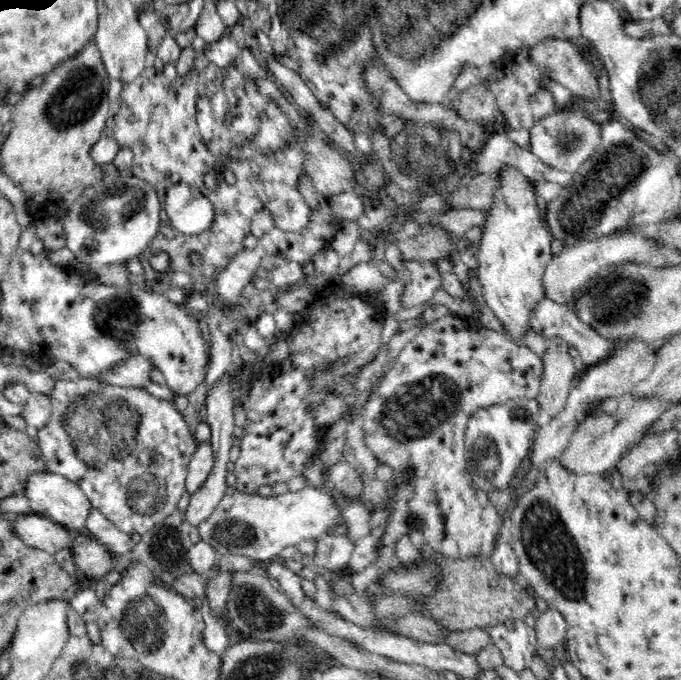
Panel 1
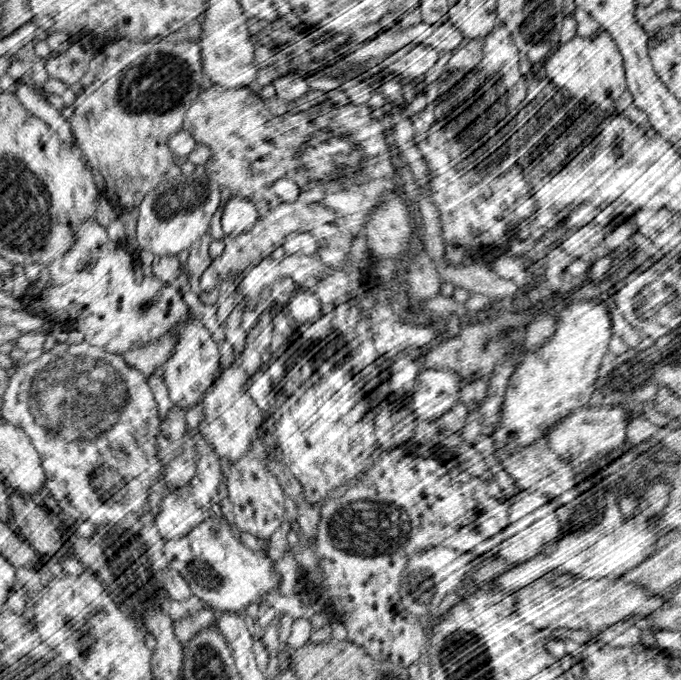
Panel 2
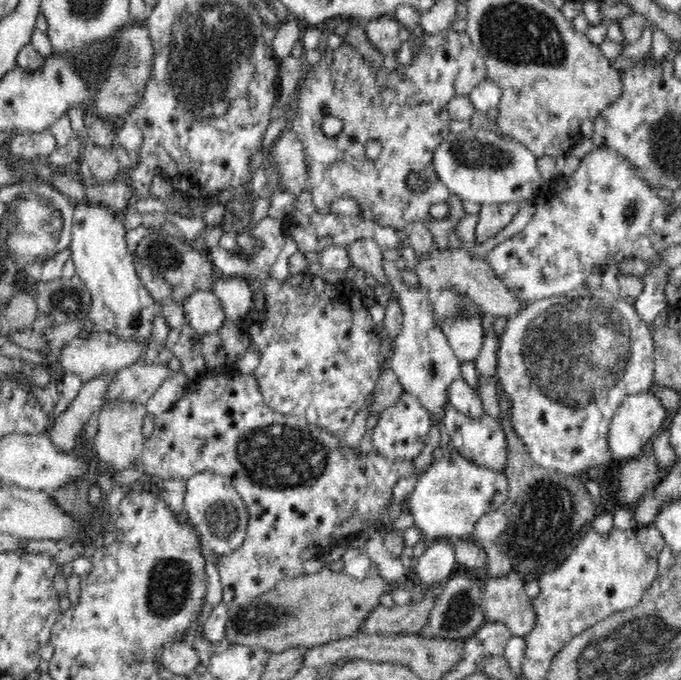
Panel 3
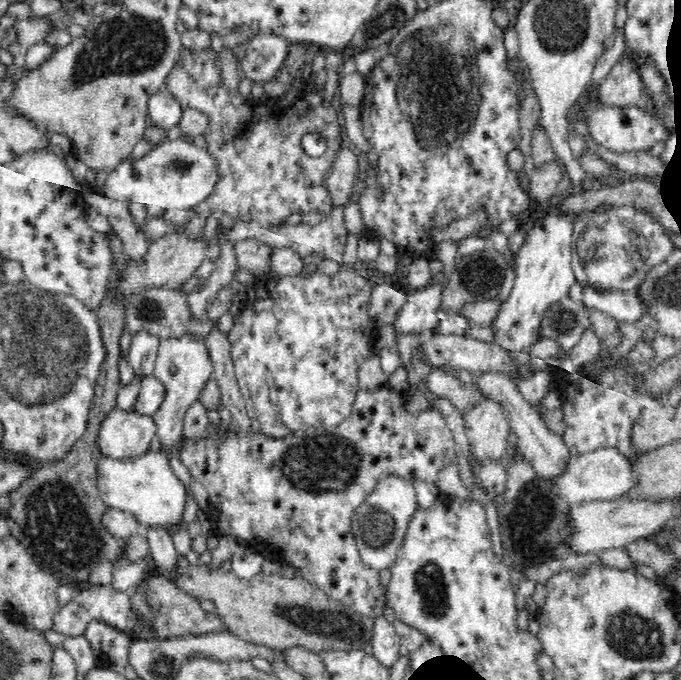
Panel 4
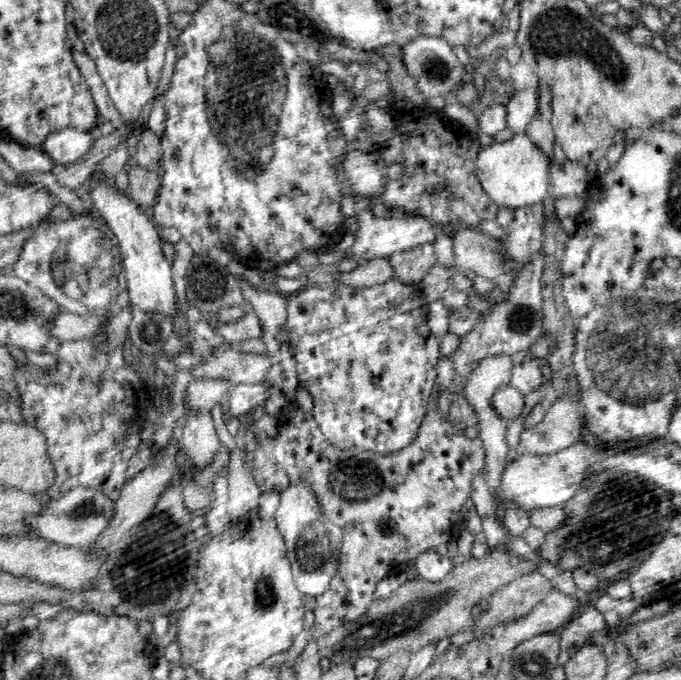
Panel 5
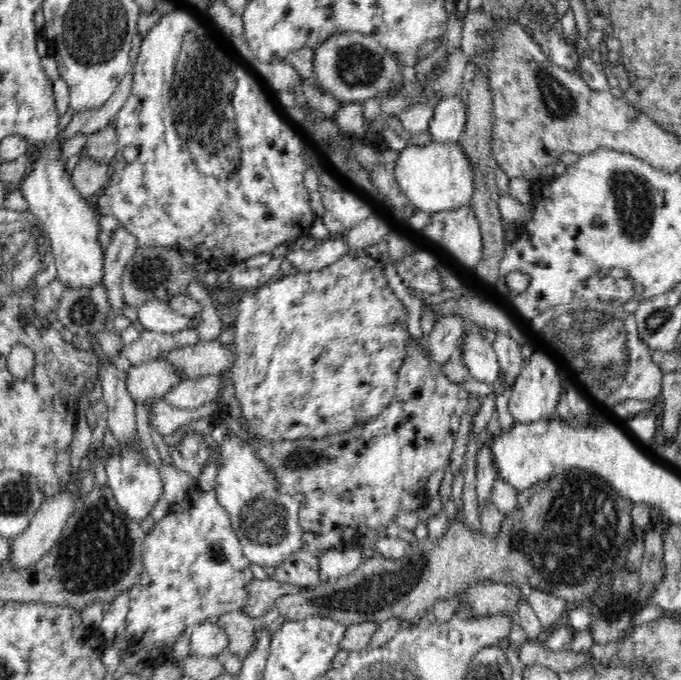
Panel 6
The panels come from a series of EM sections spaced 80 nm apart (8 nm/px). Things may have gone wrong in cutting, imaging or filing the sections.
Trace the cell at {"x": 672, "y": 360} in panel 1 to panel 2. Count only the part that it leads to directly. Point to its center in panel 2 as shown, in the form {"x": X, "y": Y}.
{"x": 676, "y": 555}

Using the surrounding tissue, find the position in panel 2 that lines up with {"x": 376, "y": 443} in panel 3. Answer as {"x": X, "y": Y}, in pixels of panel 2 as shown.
{"x": 281, "y": 513}

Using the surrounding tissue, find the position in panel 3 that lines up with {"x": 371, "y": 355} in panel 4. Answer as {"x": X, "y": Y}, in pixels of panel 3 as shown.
{"x": 237, "y": 347}

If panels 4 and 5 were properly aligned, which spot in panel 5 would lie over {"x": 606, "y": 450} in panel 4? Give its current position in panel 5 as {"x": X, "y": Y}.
{"x": 87, "y": 491}

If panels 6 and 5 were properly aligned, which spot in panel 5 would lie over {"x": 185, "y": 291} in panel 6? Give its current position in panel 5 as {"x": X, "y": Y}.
{"x": 234, "y": 297}

